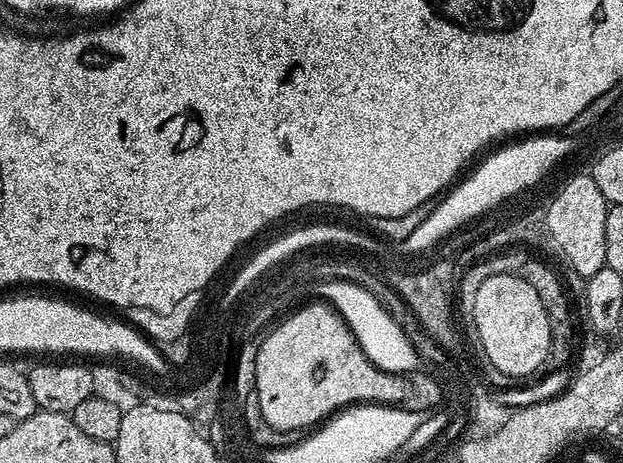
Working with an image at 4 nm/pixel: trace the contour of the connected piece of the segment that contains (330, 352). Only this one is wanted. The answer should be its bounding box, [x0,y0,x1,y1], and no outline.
[259,310,400,426]

